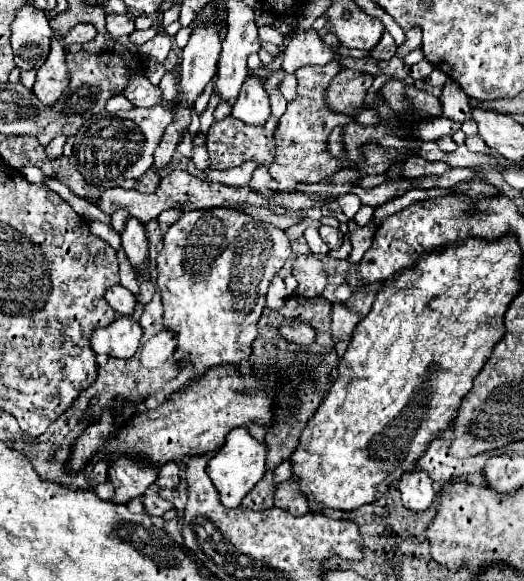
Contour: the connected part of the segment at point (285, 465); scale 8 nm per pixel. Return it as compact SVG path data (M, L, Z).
M283 461L277 469L275 469L275 483L281 483L281 481L287 481L293 477L293 467L289 461Z

